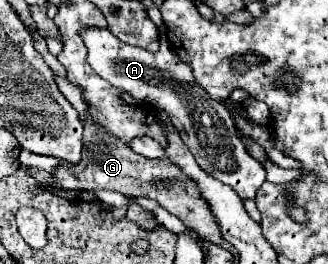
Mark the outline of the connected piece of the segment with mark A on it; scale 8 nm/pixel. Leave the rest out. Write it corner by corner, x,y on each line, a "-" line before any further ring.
81,28
79,34
87,46
87,64
101,78
131,94
135,100
155,102
159,108
163,108
171,116
175,128
179,128
181,138
195,156
197,164
207,174
223,184
229,184
239,198
255,198
257,188
265,182
265,168
249,156
247,148
237,136
237,128
225,104
215,104
215,100
211,100
207,92
203,92
203,88
191,80
191,68
187,68
187,64
175,56
175,50
167,38
163,38
161,50
151,54
149,50
123,44
105,28

